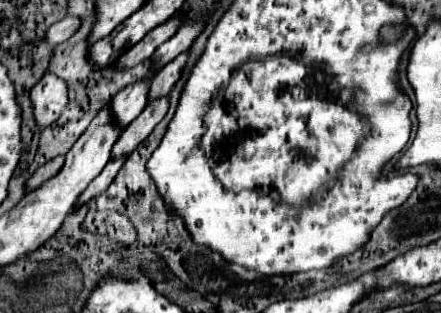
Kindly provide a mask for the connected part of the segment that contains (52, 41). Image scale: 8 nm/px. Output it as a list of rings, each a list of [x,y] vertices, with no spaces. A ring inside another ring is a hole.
[[[65,17],[57,23],[53,23],[47,33],[45,33],[45,43],[49,45],[59,45],[63,41],[67,41],[79,27],[79,19],[77,17]]]

